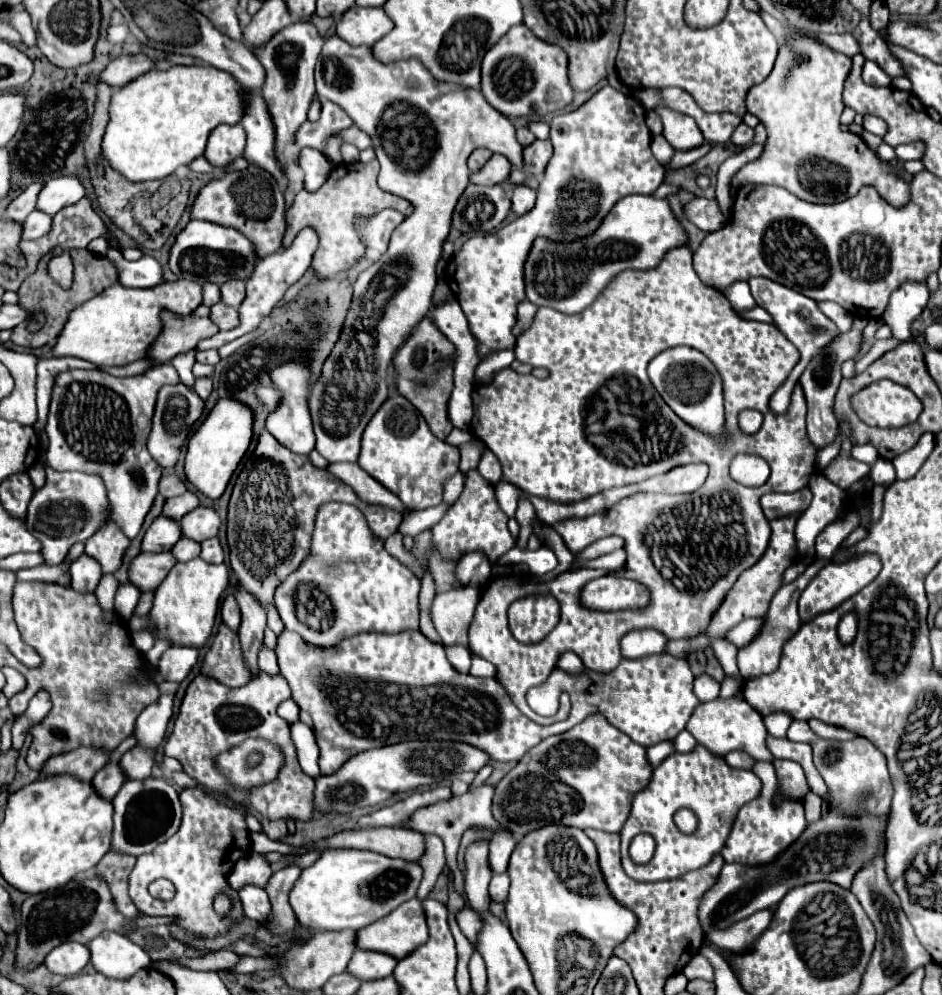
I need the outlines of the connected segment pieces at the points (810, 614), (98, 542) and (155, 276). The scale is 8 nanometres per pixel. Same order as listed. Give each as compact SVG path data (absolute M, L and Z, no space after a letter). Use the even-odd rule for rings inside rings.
M859 553L859 555L851 555L845 561L833 561L831 565L825 565L817 573L817 577L805 587L805 591L801 593L801 597L798 599L801 623L809 623L819 613L825 613L825 611L831 611L831 609L839 607L847 599L847 595L855 595L865 585L869 585L877 577L879 571L881 571L881 561L873 553Z
M109 513L101 529L97 529L91 539L85 541L85 553L95 557L101 563L103 573L113 573L121 565L121 557L129 547L129 539L121 535L117 523L113 523L113 515Z
M109 249L105 257L115 265L117 281L125 287L155 287L163 281L161 265L149 255L143 255L139 261L127 261L119 249Z

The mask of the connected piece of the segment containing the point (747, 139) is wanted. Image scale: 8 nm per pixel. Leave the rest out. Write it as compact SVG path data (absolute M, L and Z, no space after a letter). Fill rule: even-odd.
M741 123L741 125L735 129L735 133L731 135L731 143L733 143L733 145L739 145L739 147L745 147L745 145L749 145L749 143L753 141L753 135L755 135L755 129L751 129L751 127L747 127L745 123Z

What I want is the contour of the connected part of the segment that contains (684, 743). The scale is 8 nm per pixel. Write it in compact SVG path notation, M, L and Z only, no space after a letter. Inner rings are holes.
M681 731L675 739L673 739L673 747L677 753L689 753L695 749L695 739L689 731Z

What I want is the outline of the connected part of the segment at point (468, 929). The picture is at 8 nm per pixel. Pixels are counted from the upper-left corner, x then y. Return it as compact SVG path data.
M465 905L463 909L459 909L459 911L457 911L455 919L457 919L457 925L461 927L461 931L463 931L463 933L469 937L469 941L475 945L477 931L481 929L481 919L479 919L479 915L477 915L477 913L473 913L473 911Z

